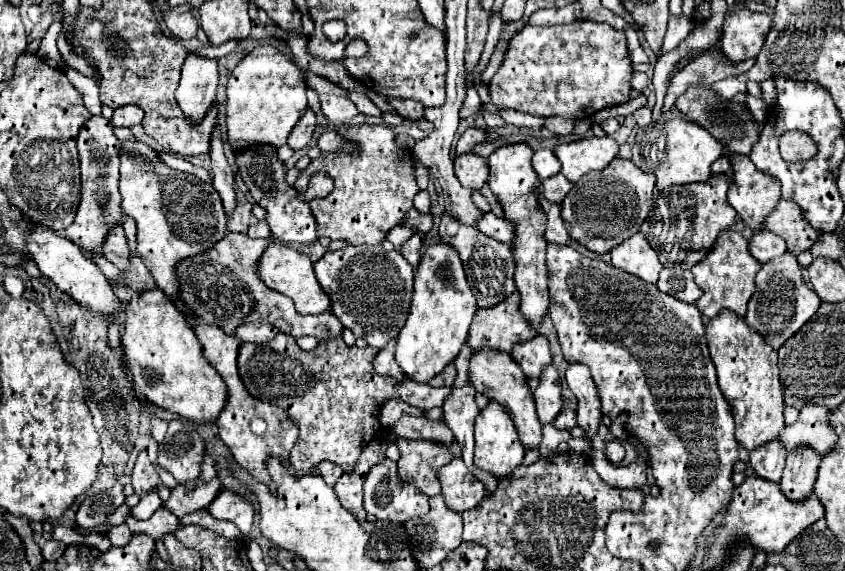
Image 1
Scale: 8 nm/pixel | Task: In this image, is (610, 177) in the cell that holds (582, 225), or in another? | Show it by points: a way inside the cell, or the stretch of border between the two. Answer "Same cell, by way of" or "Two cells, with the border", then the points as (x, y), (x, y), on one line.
Same cell, by way of (603, 190)

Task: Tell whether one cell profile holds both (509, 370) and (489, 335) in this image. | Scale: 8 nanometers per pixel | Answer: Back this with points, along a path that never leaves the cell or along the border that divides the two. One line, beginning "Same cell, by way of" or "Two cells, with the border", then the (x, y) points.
Two cells, with the border (474, 350), (489, 348), (489, 350), (496, 350), (501, 351), (502, 353), (510, 354)

